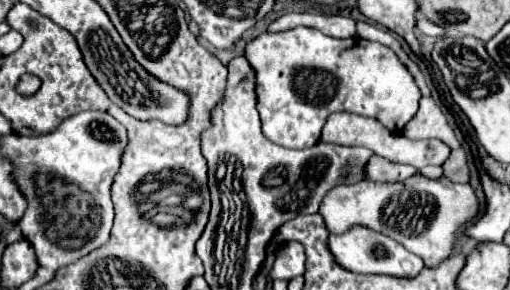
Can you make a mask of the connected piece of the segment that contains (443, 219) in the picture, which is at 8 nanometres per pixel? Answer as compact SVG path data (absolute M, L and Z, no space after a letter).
M415 174L405 182L363 180L351 186L335 186L323 198L319 213L333 234L341 234L353 224L363 224L401 242L409 252L421 256L425 266L437 266L451 254L457 232L465 228L465 222L477 210L479 202L469 184L455 184L447 178L429 180Z

